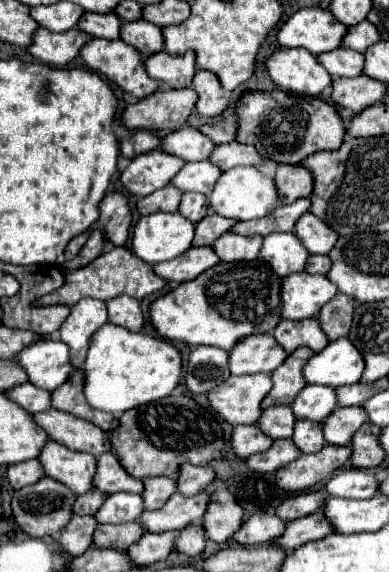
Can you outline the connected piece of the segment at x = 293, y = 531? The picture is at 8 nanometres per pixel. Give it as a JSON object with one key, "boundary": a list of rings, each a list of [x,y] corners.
{"boundary":[[[315,512],[315,514],[309,514],[305,518],[287,522],[283,538],[277,538],[275,544],[283,546],[285,550],[295,550],[295,548],[299,548],[311,540],[321,540],[333,532],[335,532],[335,528],[329,524],[325,514]]]}

